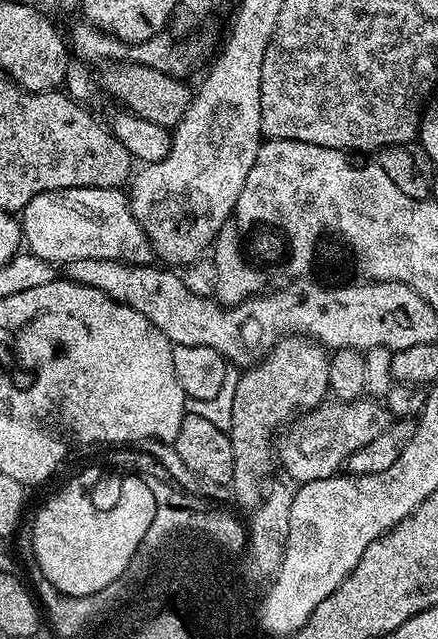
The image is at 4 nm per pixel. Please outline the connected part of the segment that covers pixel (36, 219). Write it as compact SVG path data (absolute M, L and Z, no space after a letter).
M66 188L37 194L22 210L21 227L32 254L56 266L81 258L121 260L124 264L153 260L151 243L131 212L128 197L117 188Z

